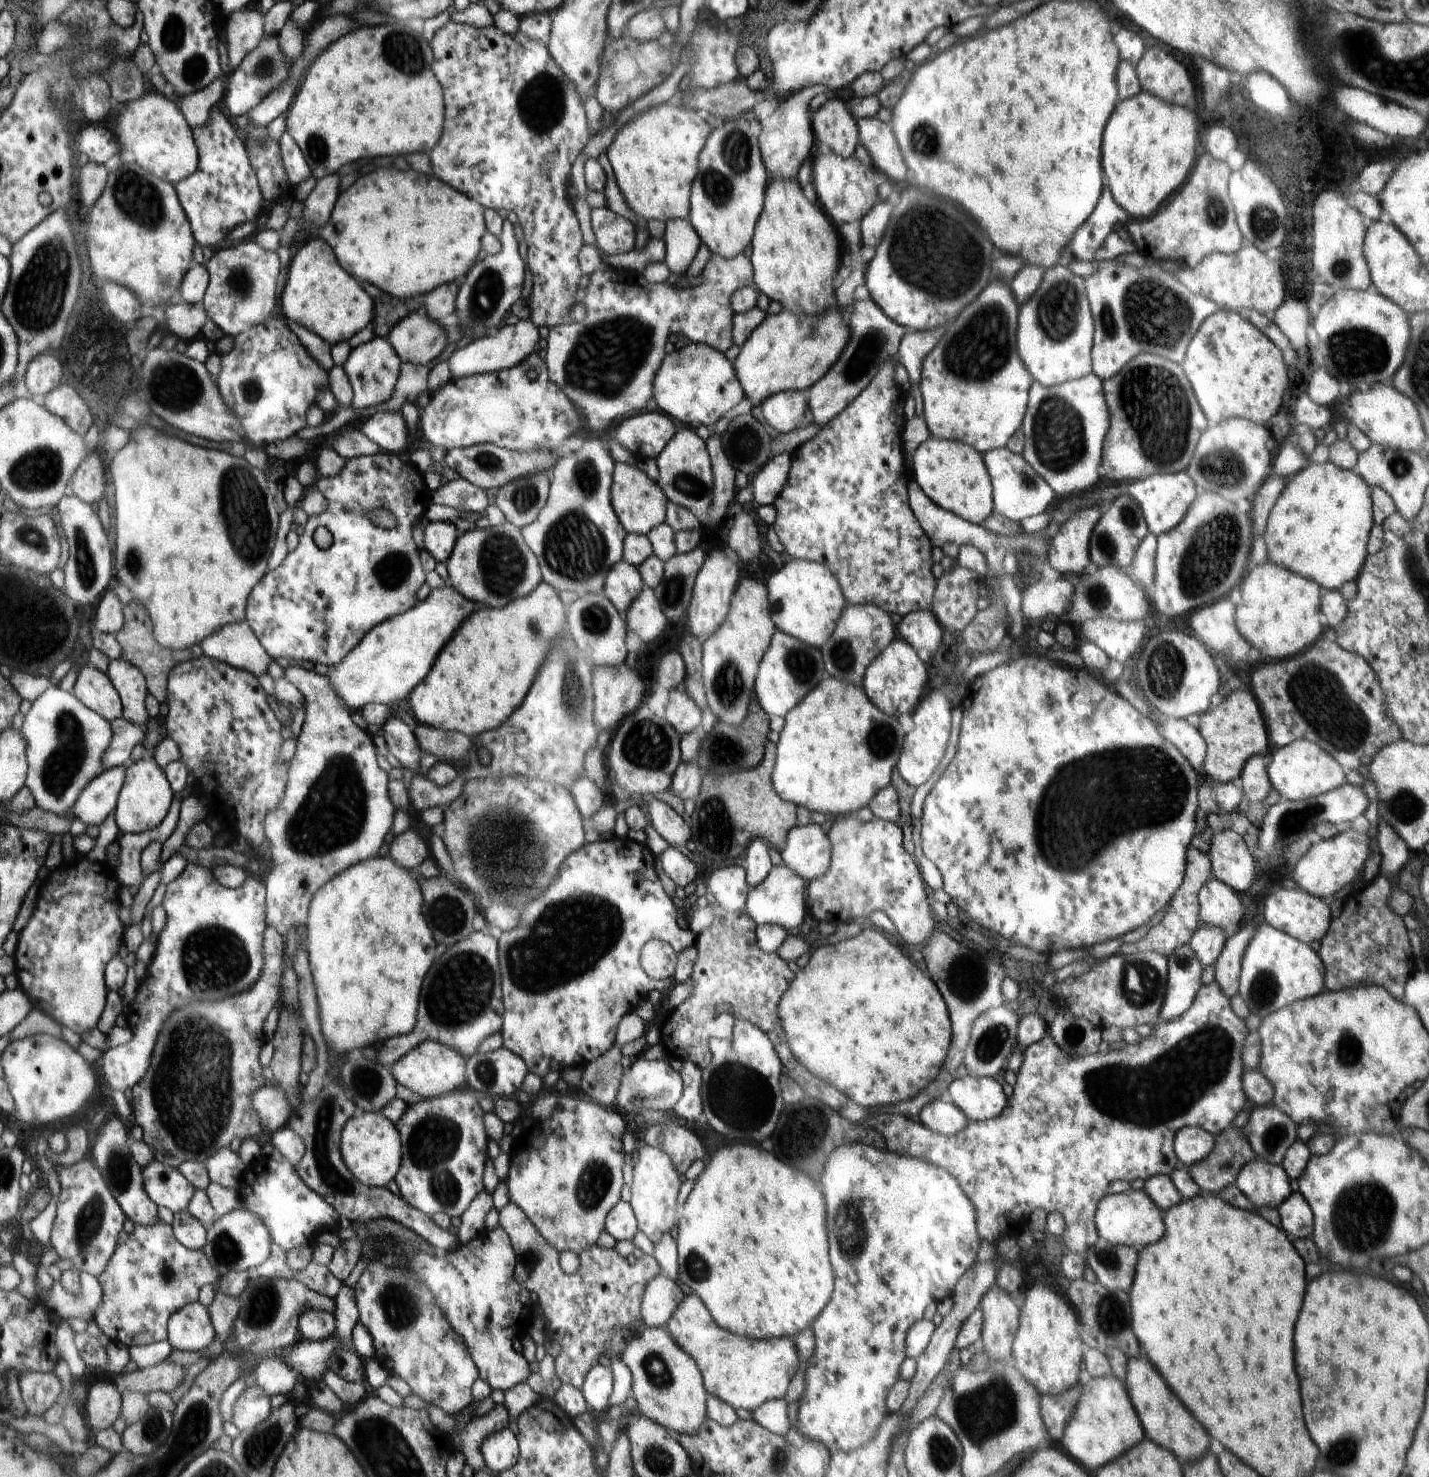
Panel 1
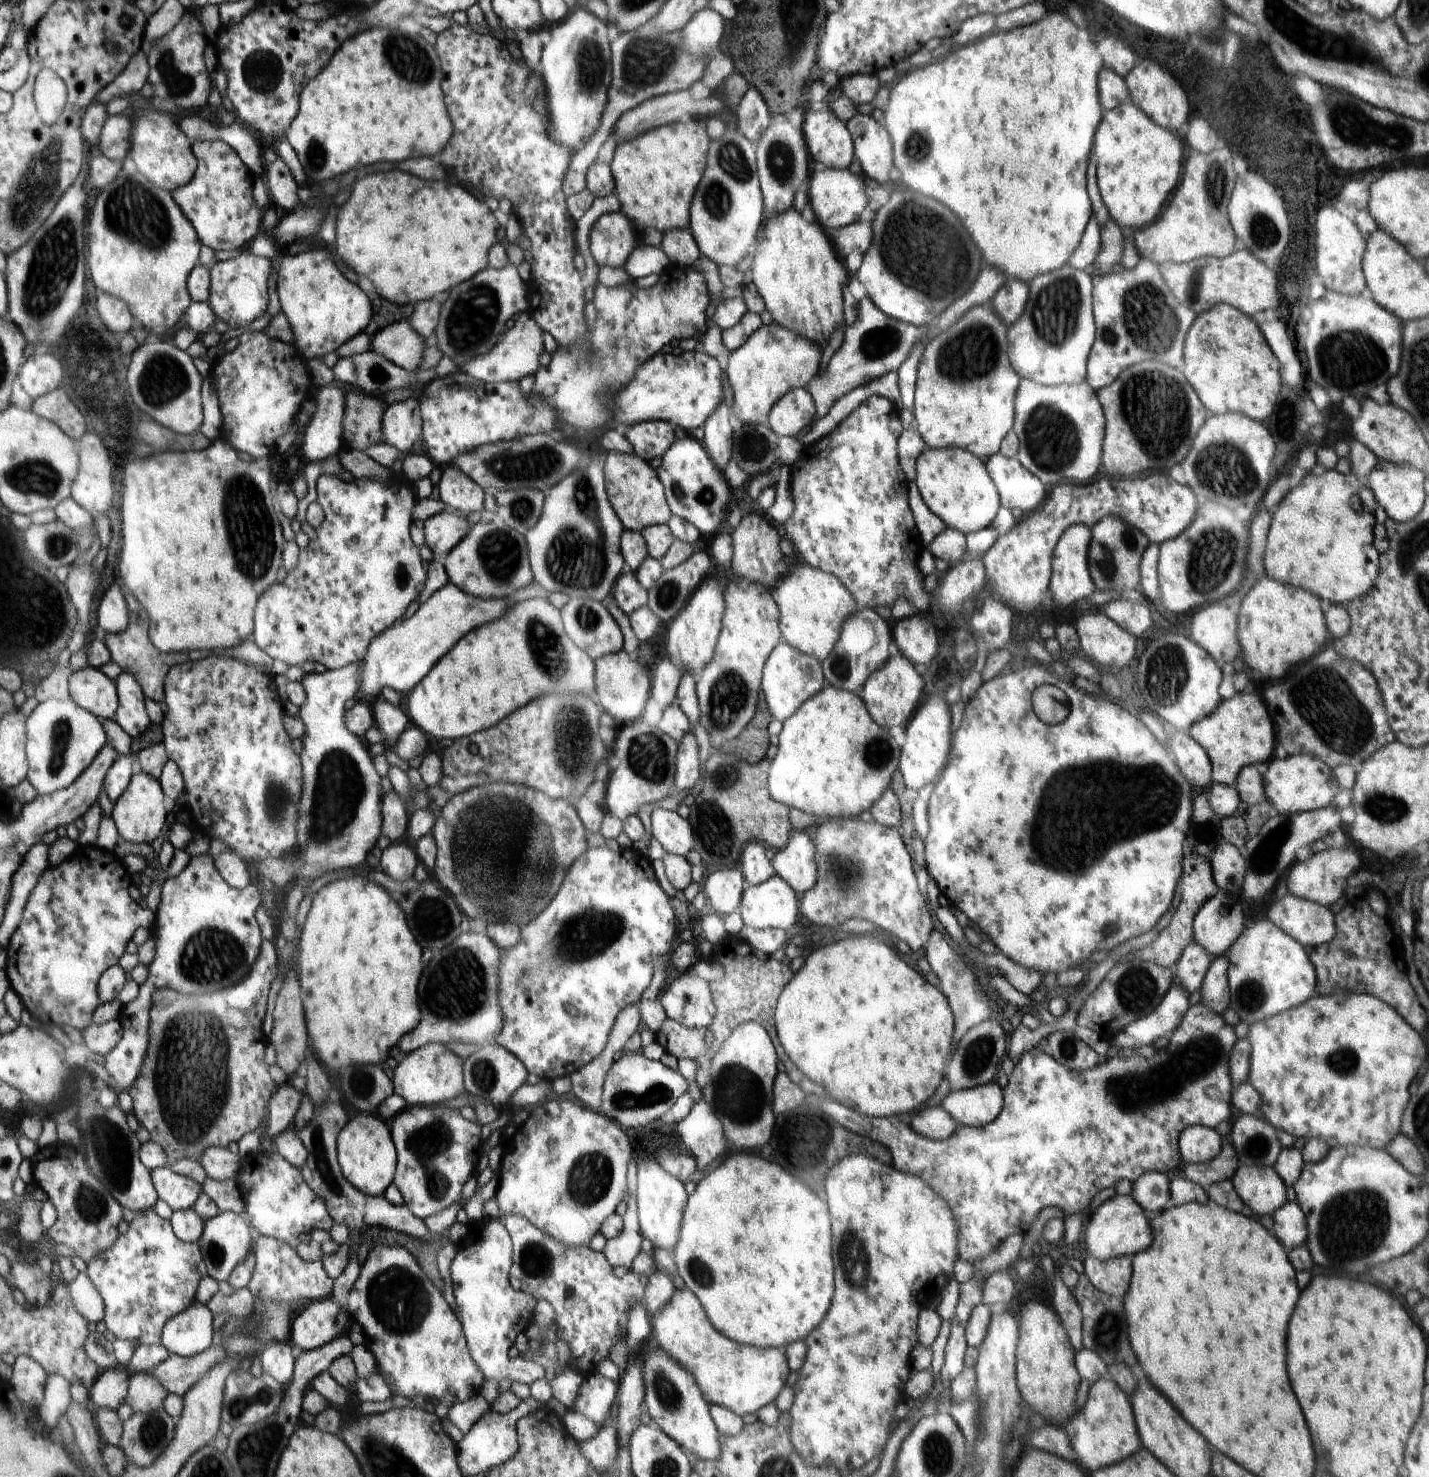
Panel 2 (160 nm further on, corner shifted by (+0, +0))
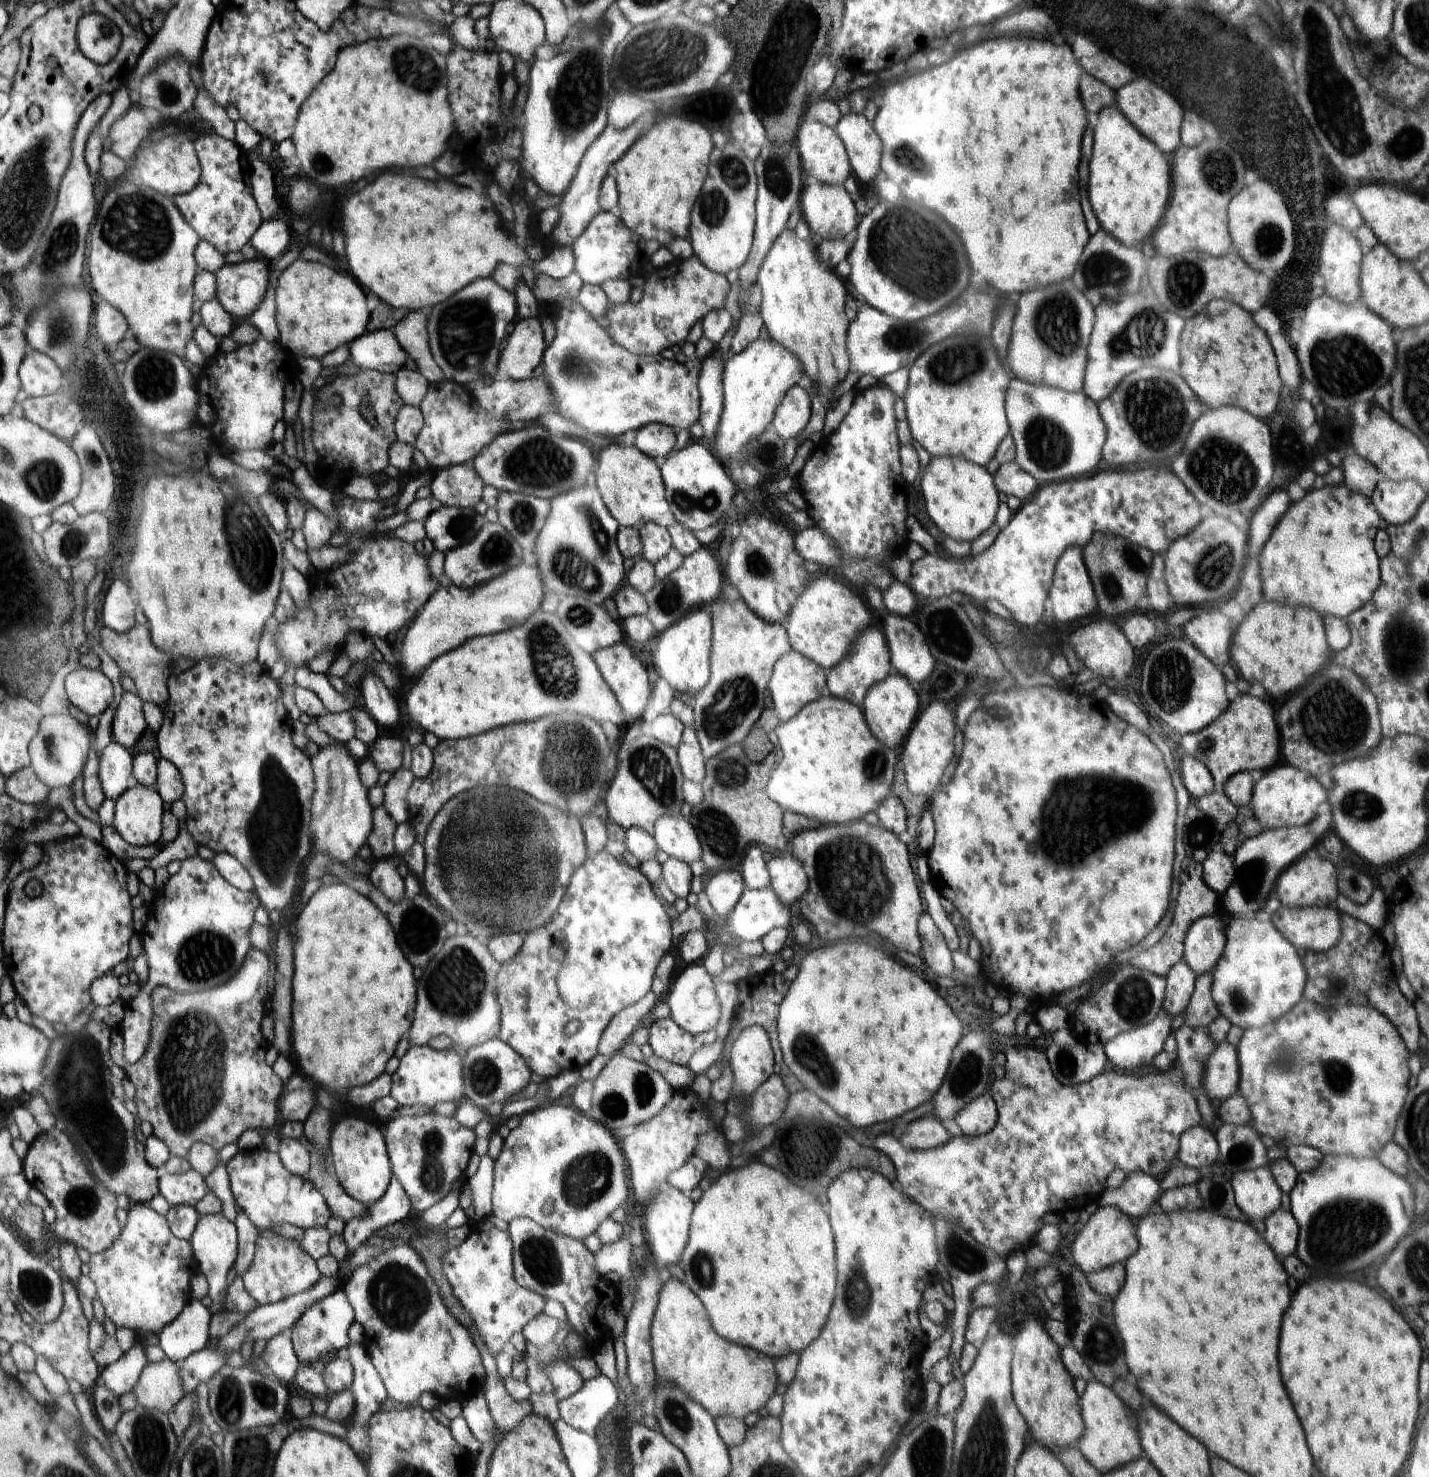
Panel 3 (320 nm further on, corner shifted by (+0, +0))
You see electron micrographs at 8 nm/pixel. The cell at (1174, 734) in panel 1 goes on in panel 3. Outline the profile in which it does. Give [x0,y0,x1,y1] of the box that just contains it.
[1177,755,1215,799]

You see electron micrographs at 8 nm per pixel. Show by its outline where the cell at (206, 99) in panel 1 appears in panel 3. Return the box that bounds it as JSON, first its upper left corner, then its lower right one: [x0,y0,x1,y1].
[252,156,280,220]

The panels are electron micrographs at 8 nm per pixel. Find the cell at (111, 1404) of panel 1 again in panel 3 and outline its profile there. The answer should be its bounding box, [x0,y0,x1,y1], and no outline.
[101,1341,150,1396]

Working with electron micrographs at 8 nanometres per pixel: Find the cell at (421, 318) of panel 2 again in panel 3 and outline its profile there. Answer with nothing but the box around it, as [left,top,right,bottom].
[392,312,445,384]

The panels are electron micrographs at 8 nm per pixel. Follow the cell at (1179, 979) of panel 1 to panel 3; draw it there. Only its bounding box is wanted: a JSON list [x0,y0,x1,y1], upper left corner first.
[1103,1010,1172,1072]

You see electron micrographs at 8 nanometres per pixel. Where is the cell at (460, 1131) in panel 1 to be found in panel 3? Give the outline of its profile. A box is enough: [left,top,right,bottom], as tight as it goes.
[385,1112,474,1212]

